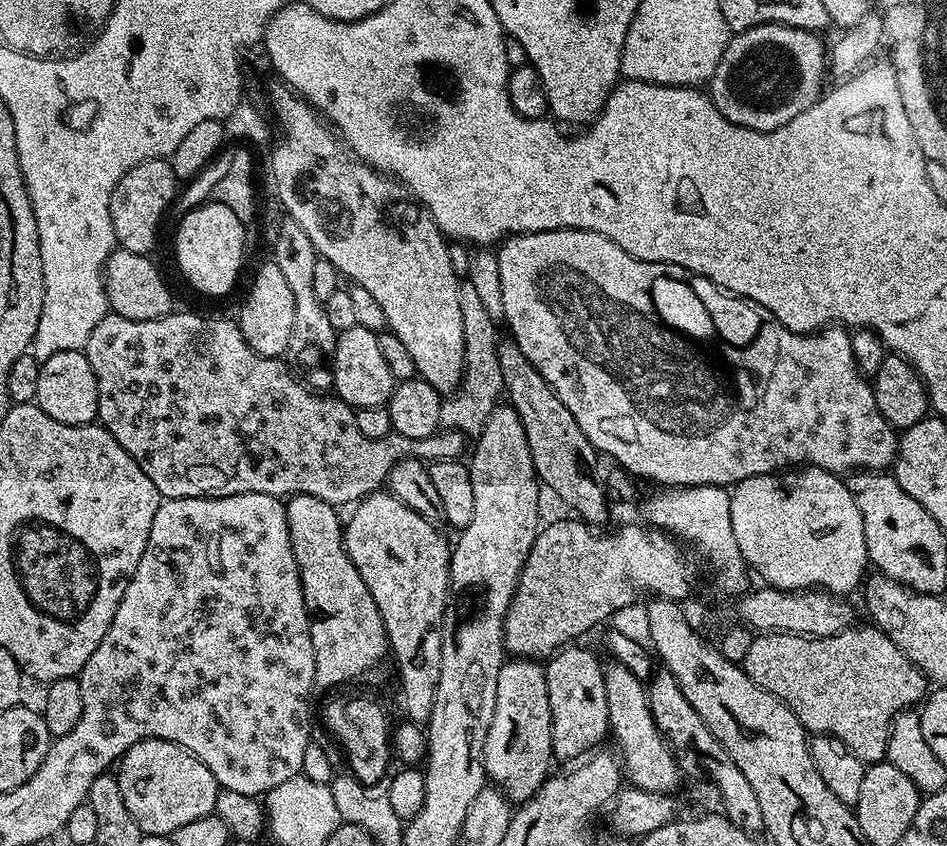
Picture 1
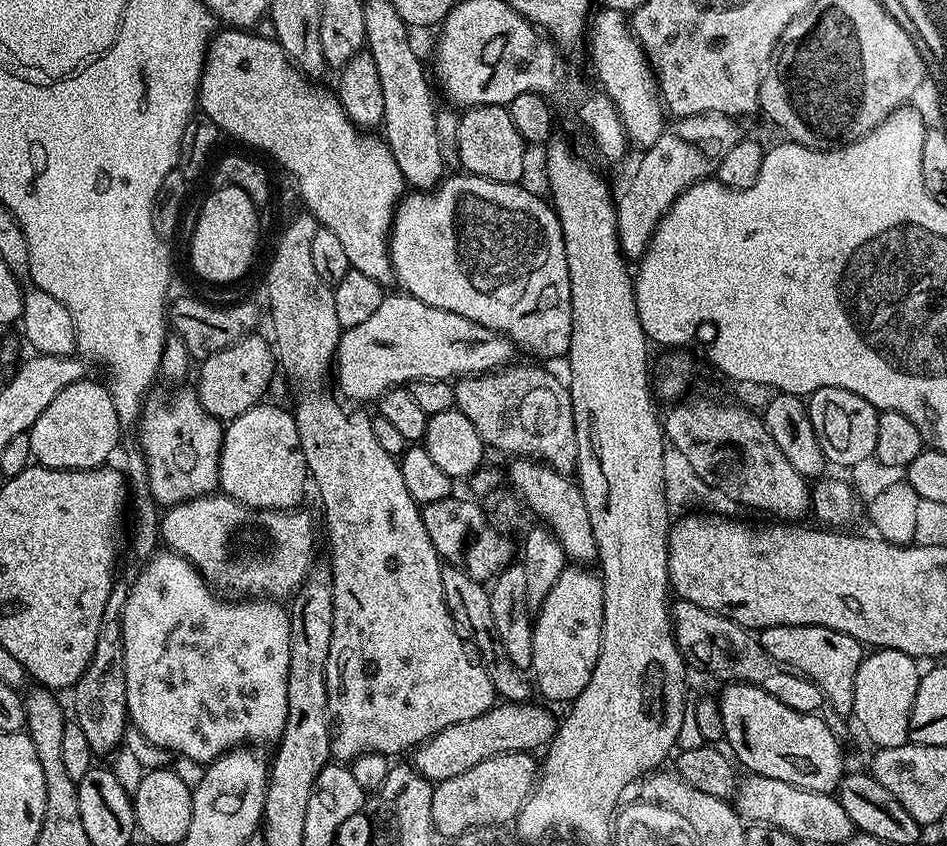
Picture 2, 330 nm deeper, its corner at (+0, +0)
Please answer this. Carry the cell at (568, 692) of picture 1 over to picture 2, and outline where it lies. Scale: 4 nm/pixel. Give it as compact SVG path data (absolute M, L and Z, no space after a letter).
M565 566L534 616L534 658L530 676L535 691L539 695L541 692L545 701L576 700L578 694L586 690L586 682L590 682L598 662L604 617L604 581L595 571L588 571L592 570L584 566Z

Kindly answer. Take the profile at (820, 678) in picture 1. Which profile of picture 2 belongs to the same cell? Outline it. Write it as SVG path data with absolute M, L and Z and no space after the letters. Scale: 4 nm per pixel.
M774 626L759 633L760 645L778 662L810 678L822 690L827 707L848 716L854 706L854 678L866 655L865 645L850 634L826 626Z

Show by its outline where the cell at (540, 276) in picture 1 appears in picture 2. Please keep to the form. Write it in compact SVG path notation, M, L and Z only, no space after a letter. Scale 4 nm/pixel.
M452 174L441 180L431 191L416 190L405 195L396 205L396 216L392 219L392 231L388 238L388 254L392 257L394 280L397 285L400 283L404 287L401 289L407 295L426 302L426 306L450 310L450 314L462 314L470 318L470 322L478 322L508 337L517 349L525 348L536 356L564 358L567 357L570 346L572 307L570 306L570 270L566 266L564 239L560 237L560 220L556 216L555 208L545 197L543 200L524 187L520 184L495 184L492 180L471 174Z

